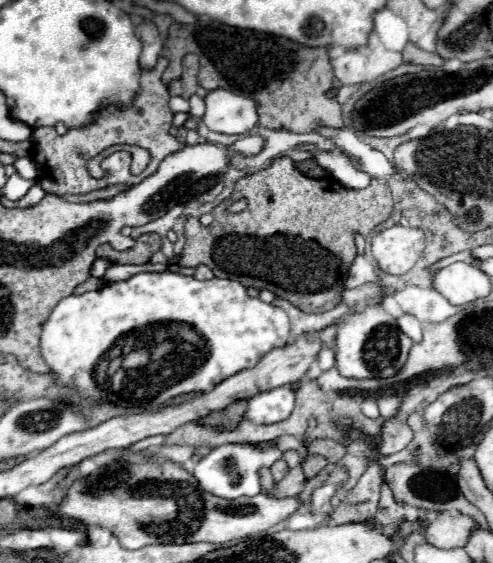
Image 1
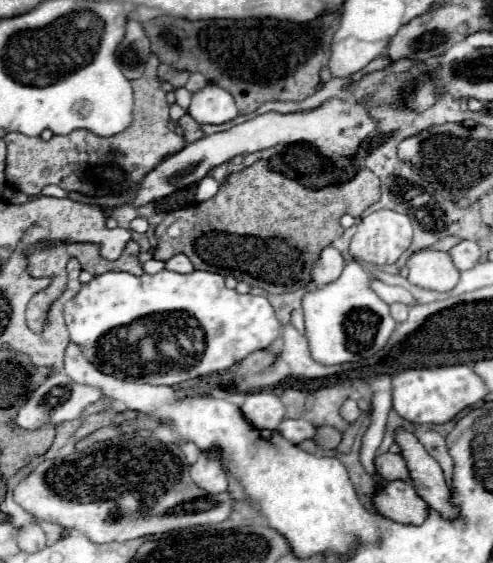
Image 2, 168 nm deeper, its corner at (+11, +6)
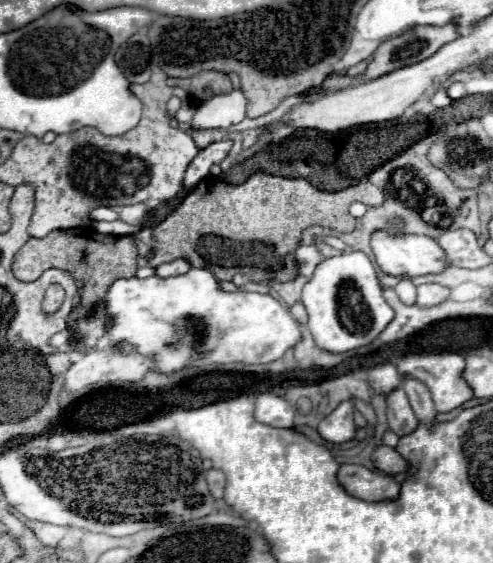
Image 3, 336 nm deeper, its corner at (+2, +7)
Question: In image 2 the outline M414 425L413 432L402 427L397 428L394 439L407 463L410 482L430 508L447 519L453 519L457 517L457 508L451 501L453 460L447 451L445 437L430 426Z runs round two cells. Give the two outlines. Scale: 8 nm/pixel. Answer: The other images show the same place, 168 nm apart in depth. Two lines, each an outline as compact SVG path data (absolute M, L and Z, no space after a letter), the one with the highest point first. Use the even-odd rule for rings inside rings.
M414 425L413 434L428 450L429 455L439 462L448 486L452 487L453 460L447 451L445 437L430 426Z
M400 427L395 430L394 440L394 443L401 448L401 456L409 469L410 482L415 487L417 494L427 502L430 508L437 510L437 513L442 514L445 518L453 519L457 517L457 508L451 501L452 489L446 482L439 462L433 456L429 455L428 450L417 440L415 434L405 428Z

